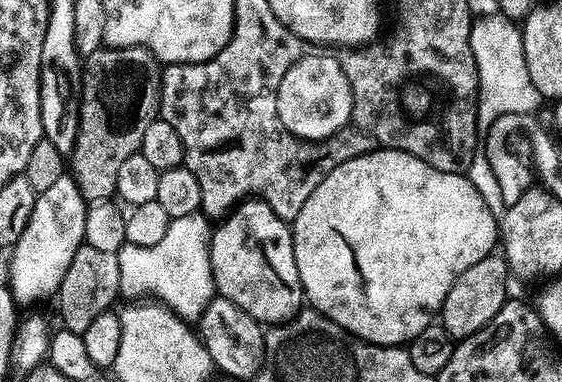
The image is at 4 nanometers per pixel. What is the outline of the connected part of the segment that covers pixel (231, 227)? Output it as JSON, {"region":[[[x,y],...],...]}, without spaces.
{"region":[[[251,196],[240,202],[210,231],[212,276],[218,297],[233,300],[260,324],[291,321],[305,306],[291,231],[288,219],[277,216],[262,198]]]}

